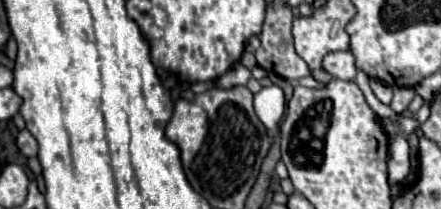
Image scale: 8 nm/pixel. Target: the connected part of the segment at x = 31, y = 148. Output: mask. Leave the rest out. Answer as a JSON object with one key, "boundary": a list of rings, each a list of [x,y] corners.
{"boundary":[[[22,130],[22,132],[18,134],[18,140],[16,140],[16,142],[18,142],[20,152],[22,152],[26,158],[38,154],[38,142],[34,140],[34,136],[32,136],[28,130]]]}

